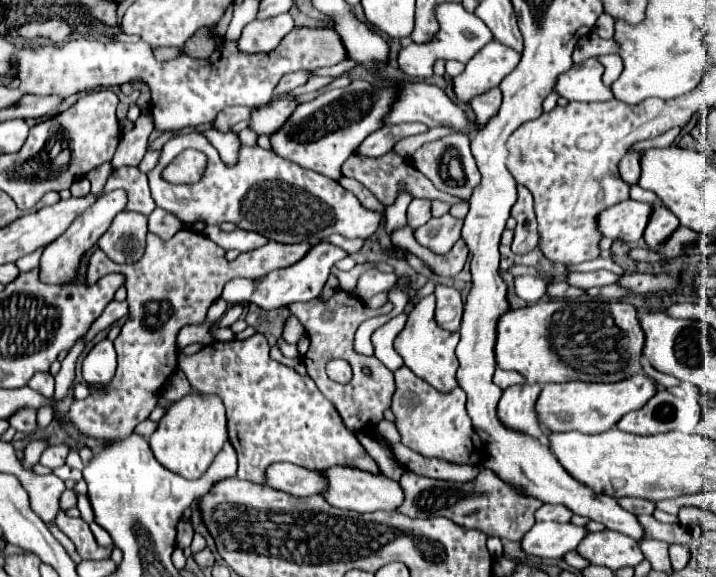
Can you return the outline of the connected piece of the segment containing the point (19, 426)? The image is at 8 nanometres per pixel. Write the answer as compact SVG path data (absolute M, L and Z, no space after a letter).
M17 412L17 416L13 416L13 420L9 420L9 424L17 430L17 432L23 432L23 434L37 434L39 432L39 426L37 426L37 418L35 418L37 412Z

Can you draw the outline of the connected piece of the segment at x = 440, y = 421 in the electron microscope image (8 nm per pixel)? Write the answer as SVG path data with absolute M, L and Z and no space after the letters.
M403 366L395 372L395 394L391 398L391 412L395 414L395 426L401 434L401 442L421 456L445 458L461 464L481 464L485 446L471 426L471 418L465 410L465 392L461 388L441 394Z

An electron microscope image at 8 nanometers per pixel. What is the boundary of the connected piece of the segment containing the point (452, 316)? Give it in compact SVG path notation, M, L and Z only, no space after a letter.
M435 284L435 298L437 298L437 308L435 308L435 320L441 328L457 332L461 326L461 316L463 316L463 300L459 290L453 286L443 286Z

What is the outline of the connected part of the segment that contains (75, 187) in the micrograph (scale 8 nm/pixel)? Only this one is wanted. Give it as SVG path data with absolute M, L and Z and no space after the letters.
M79 177L70 187L70 192L73 197L79 198L86 196L90 192L91 184L86 177Z

